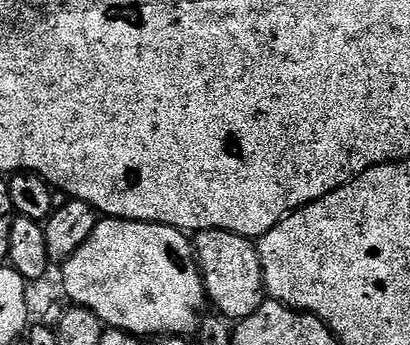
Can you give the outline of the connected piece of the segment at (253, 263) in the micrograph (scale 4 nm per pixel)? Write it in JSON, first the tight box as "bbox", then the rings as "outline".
{"bbox":[194,231,266,321],"outline":[[[198,231],[194,235],[196,260],[200,262],[200,276],[204,278],[204,293],[212,303],[231,321],[250,317],[266,301],[264,270],[260,260],[259,246],[249,236],[233,231]]]}

